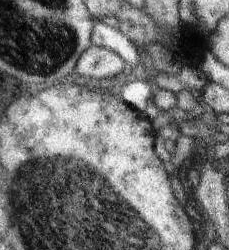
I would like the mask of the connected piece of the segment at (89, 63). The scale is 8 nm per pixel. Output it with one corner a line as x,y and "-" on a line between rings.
92,44
79,57
74,70
76,74
97,80
97,78
117,76
125,68
127,68
127,65
113,50

